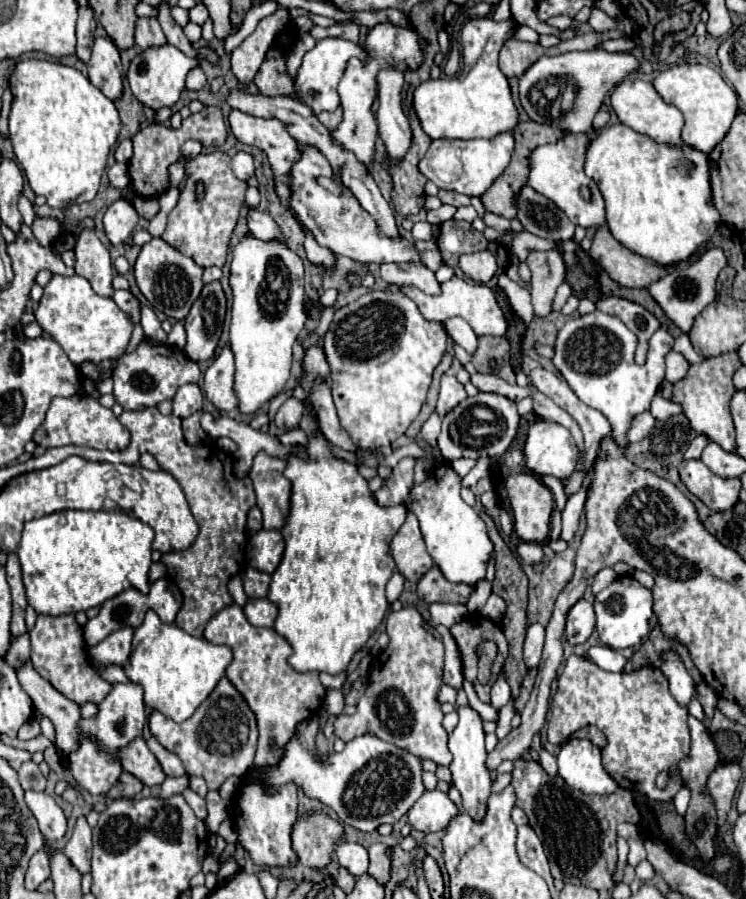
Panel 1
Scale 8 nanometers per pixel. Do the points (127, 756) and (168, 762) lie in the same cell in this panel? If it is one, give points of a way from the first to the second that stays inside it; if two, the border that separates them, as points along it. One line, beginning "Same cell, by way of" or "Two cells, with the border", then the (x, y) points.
Two cells, with the border (146, 738), (148, 748), (157, 757), (158, 762), (168, 777)

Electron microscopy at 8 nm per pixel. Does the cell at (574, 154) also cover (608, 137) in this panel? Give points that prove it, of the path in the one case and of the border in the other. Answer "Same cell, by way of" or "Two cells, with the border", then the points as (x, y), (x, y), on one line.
Two cells, with the border (597, 132), (587, 148), (584, 171), (588, 177), (591, 177), (597, 183), (603, 195), (606, 208), (606, 225)

